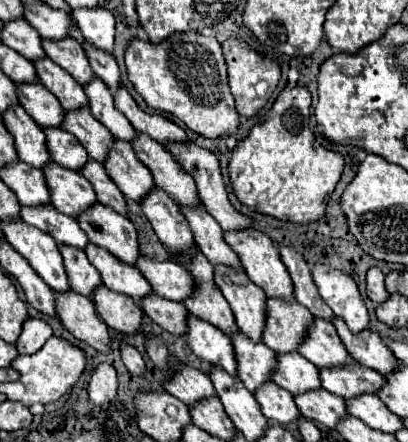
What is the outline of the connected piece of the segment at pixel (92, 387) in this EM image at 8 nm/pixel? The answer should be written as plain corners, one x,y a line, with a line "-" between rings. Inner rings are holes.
100,363
88,383
88,395
90,401
94,405
102,405
108,403
112,399
116,399
116,389
118,389
118,381
116,381
116,369
110,363

